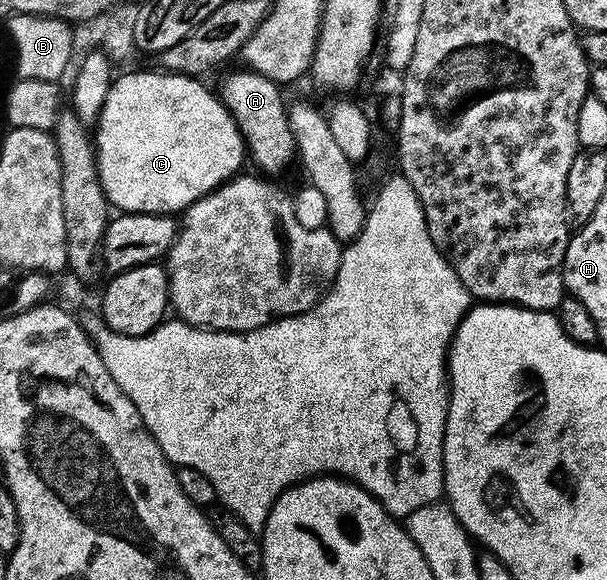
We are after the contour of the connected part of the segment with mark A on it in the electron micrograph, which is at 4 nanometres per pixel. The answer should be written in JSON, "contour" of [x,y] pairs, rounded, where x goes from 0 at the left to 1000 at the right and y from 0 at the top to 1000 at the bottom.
{"contour":[[[404,117],[382,122],[367,138],[362,153],[366,178],[376,186],[405,245],[410,278],[418,278],[433,293],[433,302],[461,298],[488,272],[481,221],[474,214],[474,179],[465,172],[465,155],[466,150],[442,138],[442,131]]]}

